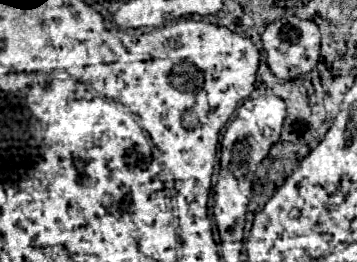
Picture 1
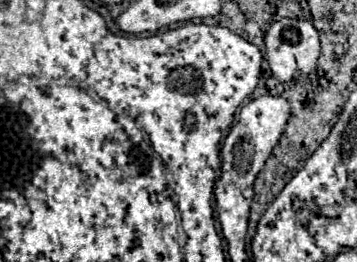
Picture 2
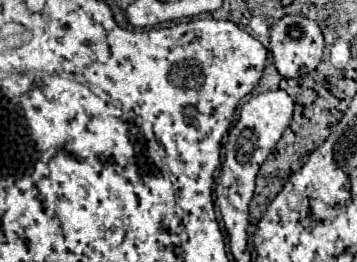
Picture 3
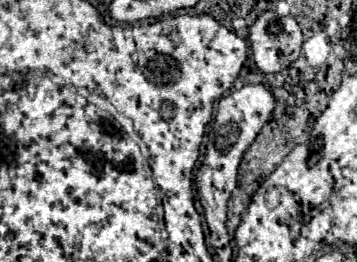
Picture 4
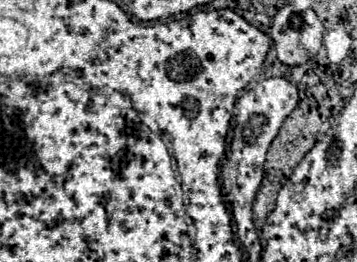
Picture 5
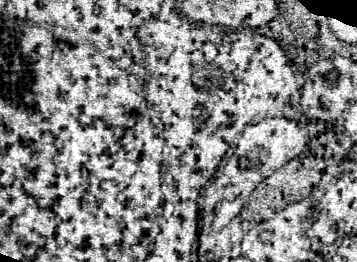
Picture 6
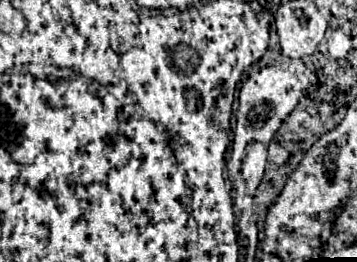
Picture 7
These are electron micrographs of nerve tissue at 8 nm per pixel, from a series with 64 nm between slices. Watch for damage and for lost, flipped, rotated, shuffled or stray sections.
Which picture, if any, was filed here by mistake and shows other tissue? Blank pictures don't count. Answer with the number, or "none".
none

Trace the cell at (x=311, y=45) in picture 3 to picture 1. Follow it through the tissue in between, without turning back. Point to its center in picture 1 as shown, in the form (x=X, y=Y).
(x=292, y=46)

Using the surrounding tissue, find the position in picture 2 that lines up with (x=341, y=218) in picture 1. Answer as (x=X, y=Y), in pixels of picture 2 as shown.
(x=342, y=220)

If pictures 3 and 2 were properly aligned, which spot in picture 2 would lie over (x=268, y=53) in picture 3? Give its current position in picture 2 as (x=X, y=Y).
(x=267, y=56)

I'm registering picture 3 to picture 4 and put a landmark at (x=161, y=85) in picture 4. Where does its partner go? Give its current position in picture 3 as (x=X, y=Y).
(x=184, y=88)

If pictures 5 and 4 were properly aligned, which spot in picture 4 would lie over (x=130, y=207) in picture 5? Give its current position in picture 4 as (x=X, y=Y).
(x=105, y=207)

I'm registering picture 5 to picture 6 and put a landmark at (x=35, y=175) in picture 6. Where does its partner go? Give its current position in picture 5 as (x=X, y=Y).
(x=61, y=221)

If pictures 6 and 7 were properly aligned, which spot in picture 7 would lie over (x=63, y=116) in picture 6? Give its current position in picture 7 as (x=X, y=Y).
(x=66, y=146)

